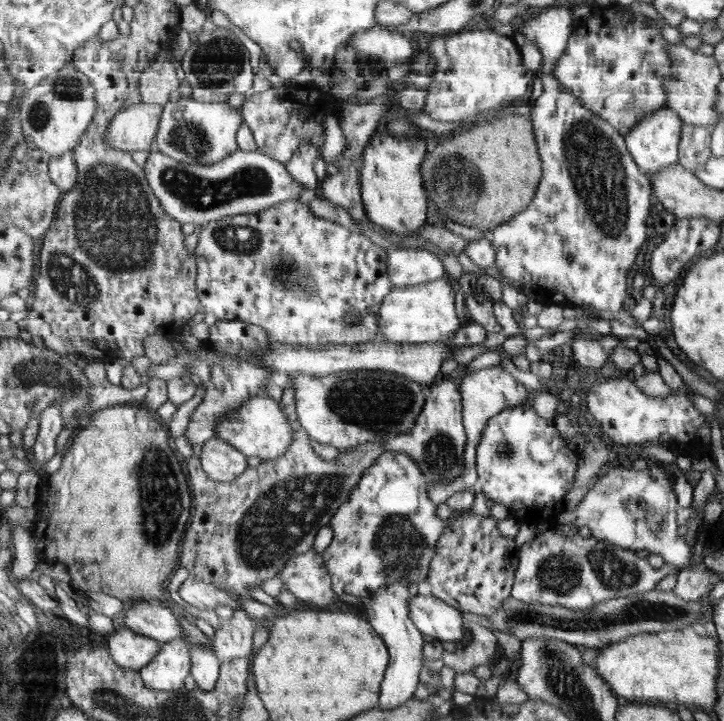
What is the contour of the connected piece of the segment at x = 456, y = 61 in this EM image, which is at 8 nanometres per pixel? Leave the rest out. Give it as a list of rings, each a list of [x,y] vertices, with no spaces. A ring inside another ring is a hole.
[[[467,32],[432,36],[429,54],[435,59],[431,83],[427,87],[425,112],[429,117],[453,122],[475,114],[501,109],[525,96],[535,72],[523,66],[523,58],[512,36],[497,32]]]

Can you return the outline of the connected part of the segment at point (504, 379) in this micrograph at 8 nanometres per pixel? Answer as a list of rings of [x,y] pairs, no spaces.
[[[491,366],[483,370],[476,370],[468,373],[459,385],[461,395],[464,400],[464,425],[468,430],[468,446],[465,449],[465,464],[463,474],[459,476],[459,480],[441,481],[441,483],[428,483],[429,498],[435,504],[446,504],[447,500],[455,494],[469,490],[473,487],[479,487],[480,477],[478,476],[477,454],[478,446],[483,439],[485,429],[489,426],[489,420],[495,415],[501,414],[501,411],[509,407],[523,406],[525,402],[532,400],[532,392],[529,388],[520,384],[515,380],[515,376],[511,372],[507,372],[503,366]]]

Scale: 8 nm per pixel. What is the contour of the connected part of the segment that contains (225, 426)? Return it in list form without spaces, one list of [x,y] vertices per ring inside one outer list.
[[[253,395],[253,398],[247,399],[235,413],[229,413],[229,417],[217,423],[216,437],[229,442],[247,456],[258,456],[262,461],[268,461],[289,451],[295,438],[298,438],[298,432],[293,432],[278,402],[266,396]]]

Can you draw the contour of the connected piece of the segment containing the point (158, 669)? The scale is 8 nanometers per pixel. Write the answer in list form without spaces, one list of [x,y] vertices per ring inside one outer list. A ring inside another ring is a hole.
[[[183,637],[163,643],[161,652],[140,672],[144,684],[157,691],[184,689],[187,676],[192,675],[192,652]]]

